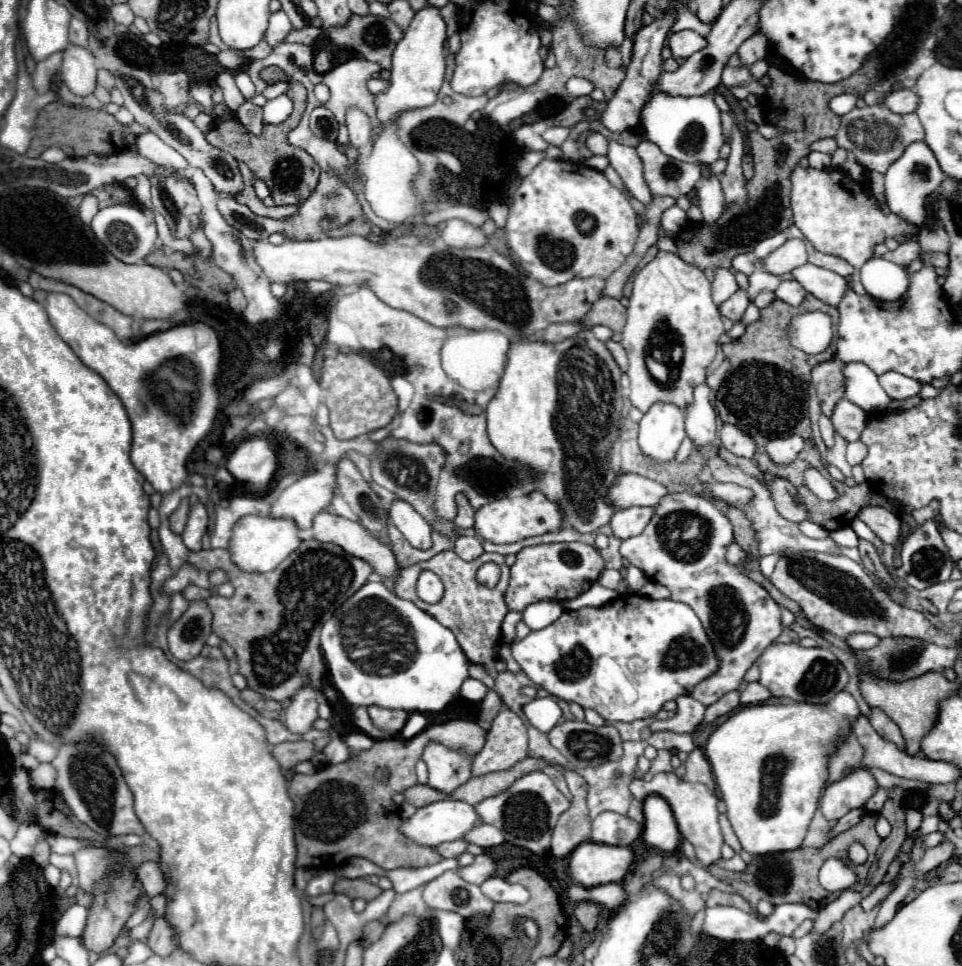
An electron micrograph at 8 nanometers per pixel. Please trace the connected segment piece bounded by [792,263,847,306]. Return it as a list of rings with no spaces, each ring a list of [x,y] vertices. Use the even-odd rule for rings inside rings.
[[[810,263],[793,270],[792,276],[797,282],[801,282],[801,286],[807,292],[815,294],[829,306],[837,306],[839,300],[844,296],[845,288],[847,288],[847,280],[843,276]]]

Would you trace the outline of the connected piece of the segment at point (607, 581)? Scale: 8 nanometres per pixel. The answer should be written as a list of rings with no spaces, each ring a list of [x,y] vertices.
[[[603,570],[601,576],[597,578],[597,582],[599,582],[601,586],[605,586],[605,588],[613,588],[613,590],[615,590],[621,578],[623,578],[623,576],[621,576],[619,570]]]

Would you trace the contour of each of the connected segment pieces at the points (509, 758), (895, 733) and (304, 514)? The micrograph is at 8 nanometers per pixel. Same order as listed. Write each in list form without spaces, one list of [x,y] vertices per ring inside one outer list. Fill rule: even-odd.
[[[507,706],[501,708],[487,732],[483,750],[473,758],[473,776],[511,768],[527,756],[527,728],[523,720]]]
[[[871,708],[869,722],[871,722],[871,726],[877,730],[877,734],[881,734],[885,740],[897,744],[899,748],[905,748],[905,740],[901,738],[901,730],[897,728],[897,724],[895,724],[883,710]]]
[[[323,466],[285,488],[271,504],[271,518],[289,518],[299,530],[313,524],[315,514],[331,504],[335,494],[335,466]]]

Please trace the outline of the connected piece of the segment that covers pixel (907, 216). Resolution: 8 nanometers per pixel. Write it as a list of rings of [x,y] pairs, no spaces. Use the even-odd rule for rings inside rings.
[[[925,142],[909,144],[901,154],[901,158],[897,158],[893,166],[889,166],[889,170],[885,172],[885,196],[887,196],[889,210],[911,224],[917,224],[917,226],[923,224],[923,220],[927,218],[927,210],[923,206],[925,196],[933,194],[943,180],[945,180],[945,174],[933,150],[929,150]]]

